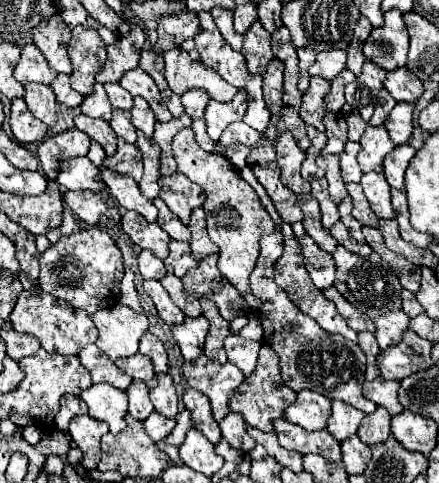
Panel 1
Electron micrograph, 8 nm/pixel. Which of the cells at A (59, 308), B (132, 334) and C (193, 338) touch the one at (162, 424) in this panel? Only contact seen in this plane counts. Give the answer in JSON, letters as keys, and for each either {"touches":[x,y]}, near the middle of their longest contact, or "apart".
{"A":"apart","B":"apart","C":"apart"}

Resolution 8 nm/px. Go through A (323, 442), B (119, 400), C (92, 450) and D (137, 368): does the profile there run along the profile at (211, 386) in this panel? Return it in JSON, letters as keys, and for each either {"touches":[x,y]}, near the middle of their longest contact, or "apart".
{"A":"apart","B":"apart","C":"apart","D":"apart"}

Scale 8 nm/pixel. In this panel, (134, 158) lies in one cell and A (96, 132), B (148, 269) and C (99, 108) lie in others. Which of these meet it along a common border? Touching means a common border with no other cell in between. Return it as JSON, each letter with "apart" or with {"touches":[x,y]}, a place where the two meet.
{"A":{"touches":[115,149]},"B":"apart","C":"apart"}

